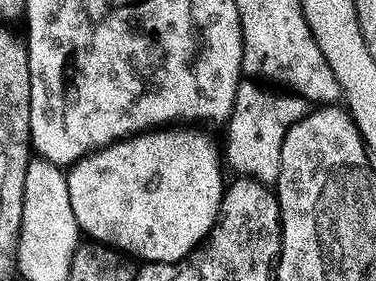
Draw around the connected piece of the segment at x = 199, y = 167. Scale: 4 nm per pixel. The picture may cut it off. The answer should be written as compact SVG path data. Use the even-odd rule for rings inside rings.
M174 125L171 126L169 129L151 129L149 131L142 132L141 135L132 135L128 139L120 139L117 143L110 143L106 147L101 147L98 151L91 151L89 155L86 156L85 159L79 159L77 163L73 164L65 172L65 177L68 185L68 196L69 200L71 201L72 205L72 212L73 216L78 222L78 227L81 231L81 234L85 236L87 240L93 241L95 243L104 243L107 247L113 247L138 261L145 261L146 263L160 263L160 262L178 262L182 258L186 257L191 250L193 250L199 243L206 238L209 234L210 230L213 229L215 223L219 217L219 211L222 205L222 196L224 192L224 182L222 183L222 169L224 170L224 159L223 156L220 154L220 147L213 143L212 140L209 139L208 136L205 135L205 130L202 129L195 129L193 126L190 125Z

